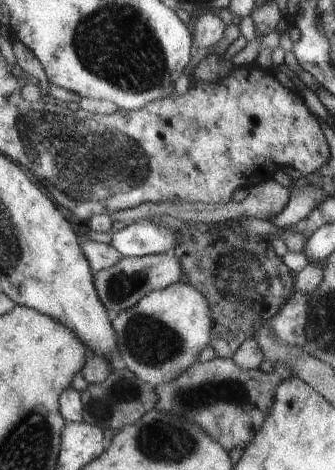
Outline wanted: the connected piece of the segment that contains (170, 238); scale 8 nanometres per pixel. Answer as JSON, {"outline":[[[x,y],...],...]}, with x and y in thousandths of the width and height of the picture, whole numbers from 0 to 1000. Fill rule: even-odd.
{"outline":[[[421,468],[337,494],[328,521],[364,545],[424,547],[501,538],[528,513],[528,496],[496,481]]]}

